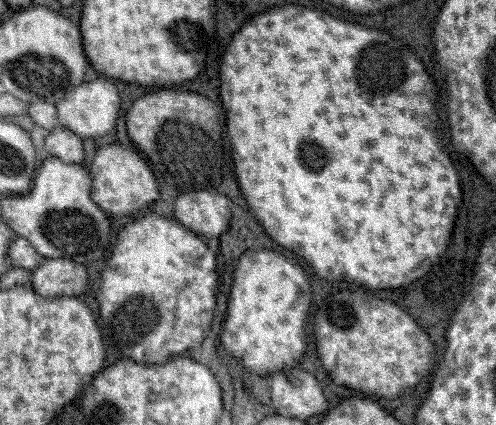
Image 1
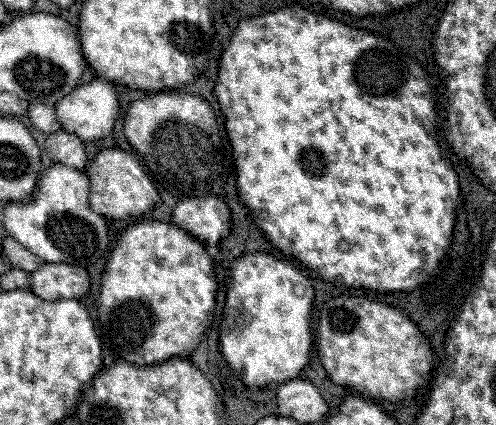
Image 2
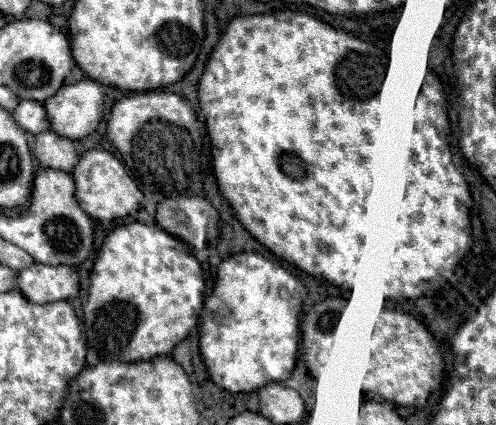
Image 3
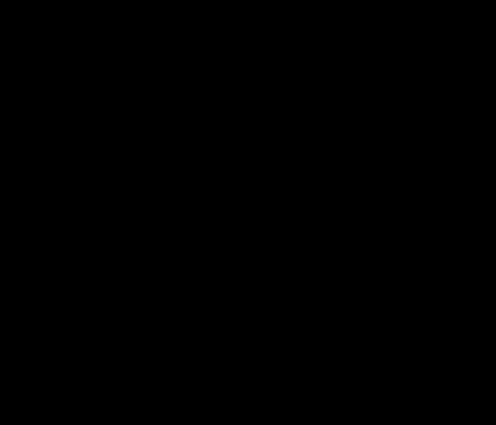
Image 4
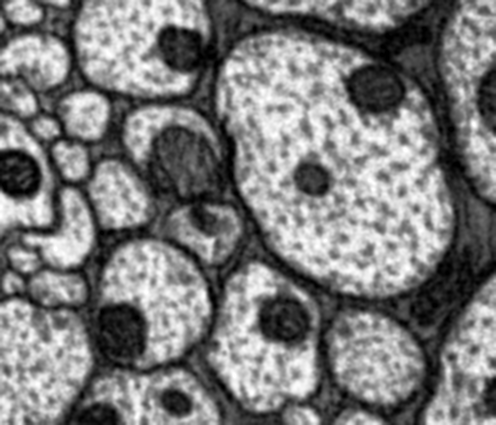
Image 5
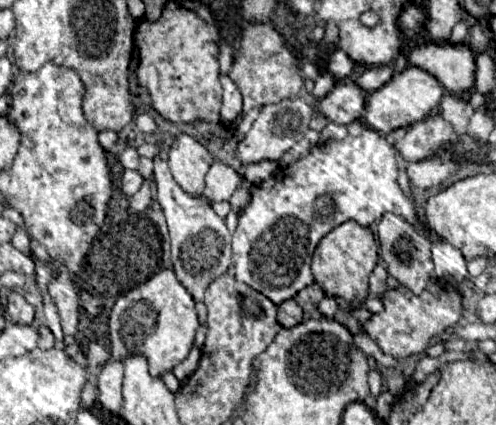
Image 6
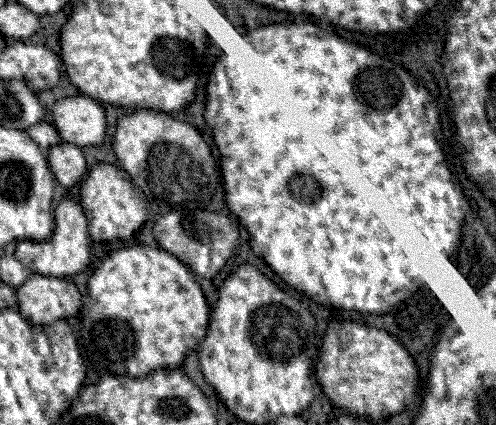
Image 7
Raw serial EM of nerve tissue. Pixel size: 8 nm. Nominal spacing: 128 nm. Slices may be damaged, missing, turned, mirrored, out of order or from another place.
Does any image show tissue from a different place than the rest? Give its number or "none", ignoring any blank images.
6

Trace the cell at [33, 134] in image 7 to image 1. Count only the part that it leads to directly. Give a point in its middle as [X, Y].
[44, 114]

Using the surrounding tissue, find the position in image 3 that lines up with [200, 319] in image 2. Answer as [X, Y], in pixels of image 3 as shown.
[187, 316]

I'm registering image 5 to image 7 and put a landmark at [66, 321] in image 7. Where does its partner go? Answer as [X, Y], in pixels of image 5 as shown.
[76, 313]

